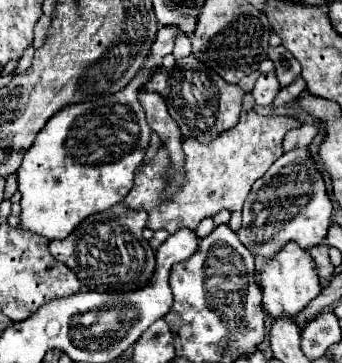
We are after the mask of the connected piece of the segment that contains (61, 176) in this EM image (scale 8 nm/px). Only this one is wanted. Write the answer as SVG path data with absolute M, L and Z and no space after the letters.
M175 27L159 29L155 45L143 69L131 79L131 85L111 95L111 99L103 103L95 103L95 105L71 105L71 109L63 109L59 117L51 117L51 121L47 121L47 129L43 129L39 137L35 137L33 147L27 149L23 163L17 171L19 191L23 195L21 197L21 209L23 209L21 227L23 229L29 229L47 239L63 239L79 225L79 221L83 221L91 213L109 209L111 205L121 203L127 197L133 185L135 171L145 157L145 151L149 147L149 137L151 137L151 127L145 121L145 113L143 113L143 107L137 95L143 89L143 85L153 77L153 73L161 67L161 59L167 53L171 53L173 39L177 33L179 29Z

